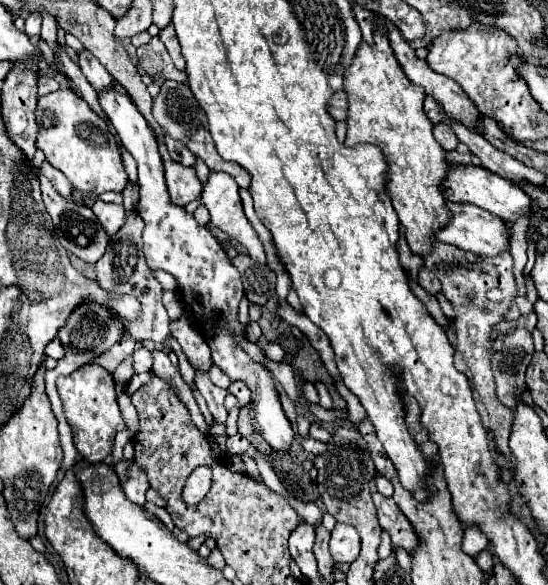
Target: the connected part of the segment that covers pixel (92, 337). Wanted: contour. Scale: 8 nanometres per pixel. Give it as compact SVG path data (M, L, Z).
M86 301L82 305L78 305L78 309L74 309L74 313L70 313L70 317L66 319L66 323L58 329L58 339L66 351L66 355L62 359L58 359L58 365L52 371L46 371L46 395L52 403L52 411L58 419L58 431L60 431L60 443L62 443L62 451L64 451L64 461L62 467L68 469L74 465L76 461L76 447L72 443L72 433L70 433L70 425L64 417L64 407L60 403L60 397L56 393L56 377L62 373L72 373L76 369L80 369L86 363L92 363L100 353L104 353L106 349L110 349L114 343L118 343L122 337L126 335L126 327L122 325L122 321L104 305L96 303L96 301Z

